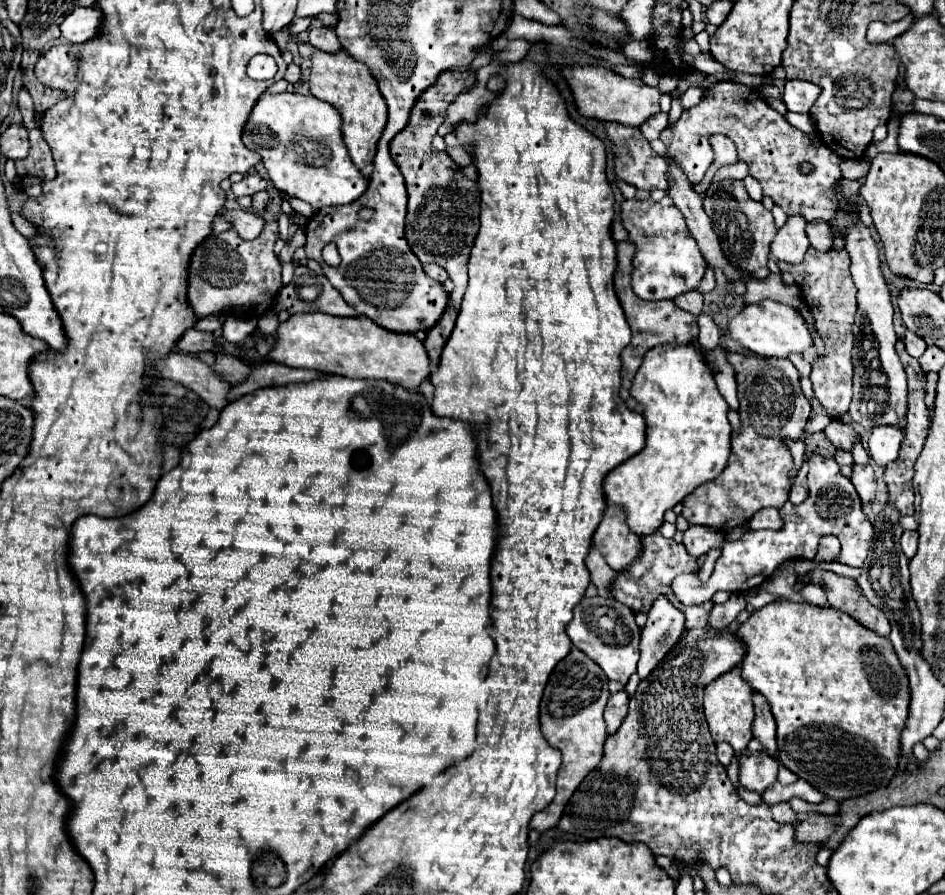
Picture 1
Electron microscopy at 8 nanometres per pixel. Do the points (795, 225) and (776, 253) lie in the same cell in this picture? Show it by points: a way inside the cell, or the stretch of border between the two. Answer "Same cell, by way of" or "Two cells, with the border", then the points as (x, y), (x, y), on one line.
Same cell, by way of (783, 233)

